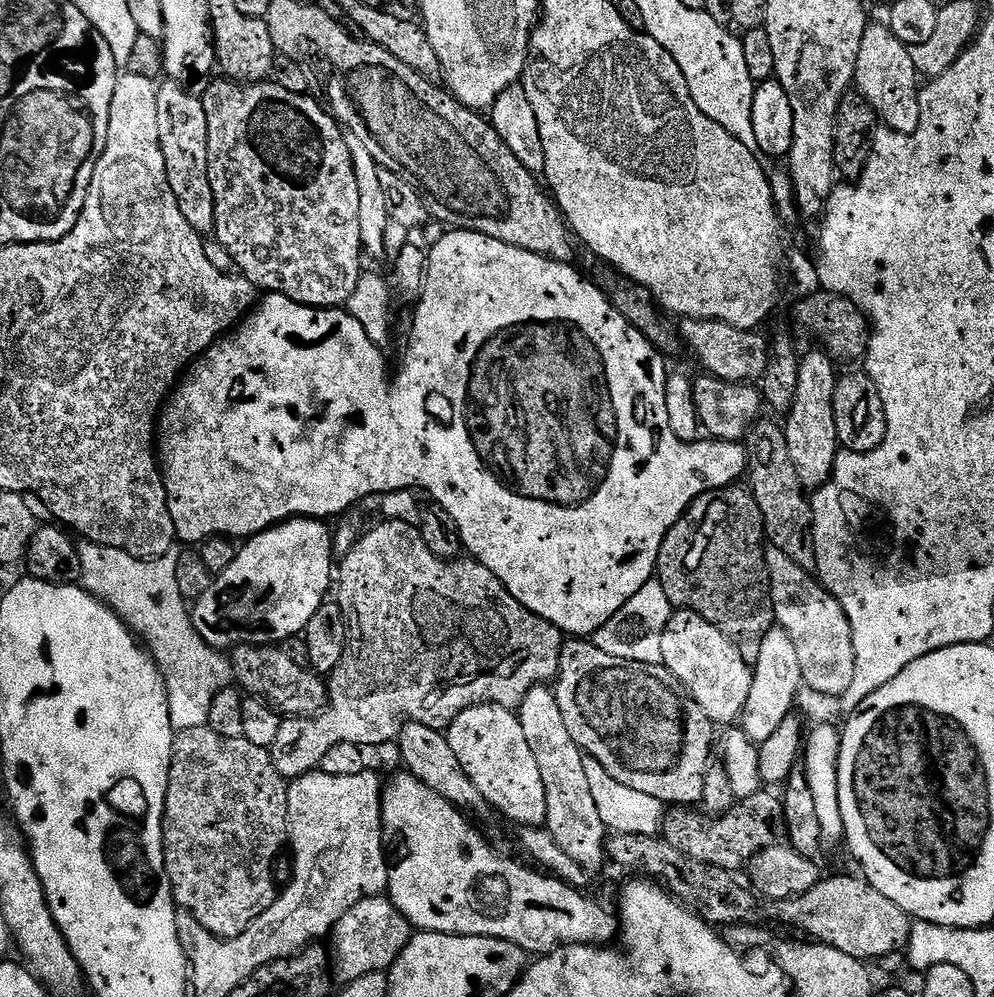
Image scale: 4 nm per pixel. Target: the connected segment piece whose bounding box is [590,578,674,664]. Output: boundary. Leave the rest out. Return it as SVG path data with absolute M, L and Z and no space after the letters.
M653 578L590 637L590 642L598 646L598 650L610 654L610 658L626 658L626 662L642 662L643 664L663 664L662 634L673 614L672 603L666 598L666 590L662 590L659 580Z

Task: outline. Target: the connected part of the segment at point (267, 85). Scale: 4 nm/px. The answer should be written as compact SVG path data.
M227 78L219 79L202 92L208 131L210 190L214 190L214 239L230 252L239 275L245 276L265 293L277 292L290 298L295 304L307 304L310 308L338 308L347 305L350 294L354 294L354 286L358 286L362 275L362 245L358 226L358 180L354 178L354 166L341 125L325 111L322 104L320 109L319 102L311 100L311 95L290 94L290 90L282 90L282 86L271 82L242 84Z

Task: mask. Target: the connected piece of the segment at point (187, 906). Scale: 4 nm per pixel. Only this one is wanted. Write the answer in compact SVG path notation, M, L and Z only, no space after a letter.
M197 726L194 730L176 732L172 741L172 761L170 762L170 774L168 775L168 789L166 790L166 802L164 803L164 869L168 875L168 881L172 887L172 896L177 905L183 911L192 912L210 934L220 937L221 940L233 940L238 938L259 918L271 904L276 901L278 887L272 881L272 867L276 864L276 855L285 851L286 841L290 836L288 826L288 785L272 761L272 753L262 746L254 746L254 742L245 740L243 736L238 738L222 738L213 728Z

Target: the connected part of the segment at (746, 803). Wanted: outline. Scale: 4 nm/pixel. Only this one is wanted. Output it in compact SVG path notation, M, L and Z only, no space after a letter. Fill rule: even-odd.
M761 790L752 796L737 799L729 812L715 818L700 810L673 807L665 815L662 837L674 849L698 862L722 867L733 874L739 873L739 868L740 871L747 869L762 849L774 846L785 835L784 802L772 792L775 791Z

